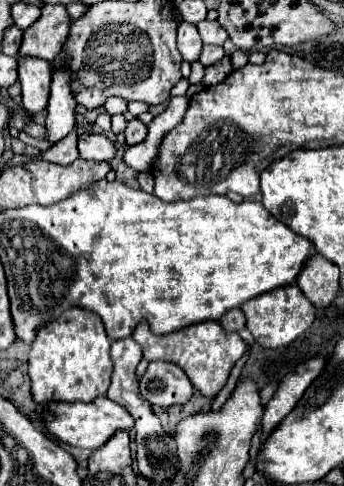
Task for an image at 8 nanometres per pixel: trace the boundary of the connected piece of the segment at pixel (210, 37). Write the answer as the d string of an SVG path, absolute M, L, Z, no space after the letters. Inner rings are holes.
M204 20L204 22L198 24L198 32L200 32L204 44L222 46L222 44L226 42L226 38L228 38L226 30L222 30L222 26L220 26L218 22L208 22L208 20Z

